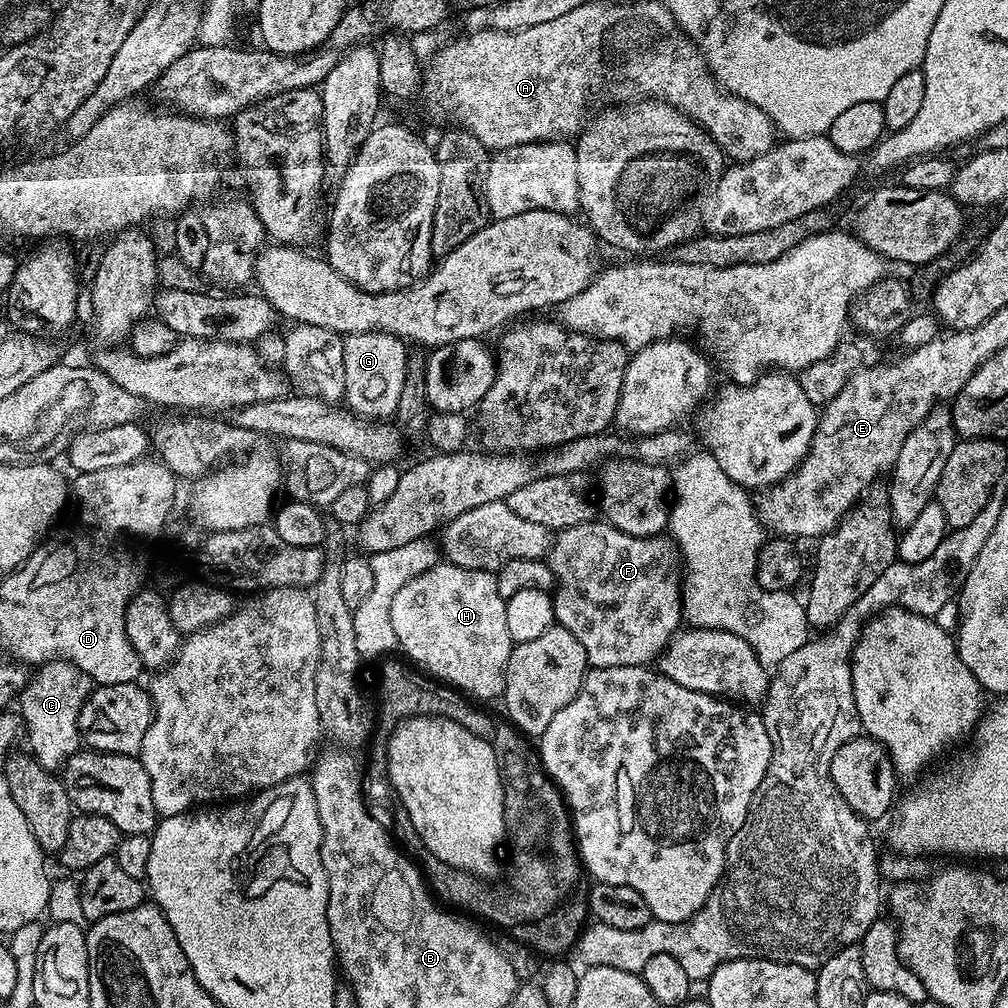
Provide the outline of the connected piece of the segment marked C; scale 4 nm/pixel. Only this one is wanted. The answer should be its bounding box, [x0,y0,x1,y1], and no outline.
[18,660,94,773]

